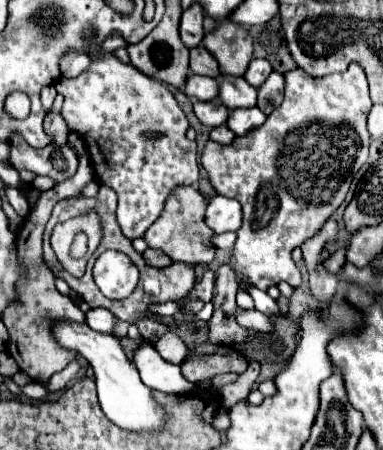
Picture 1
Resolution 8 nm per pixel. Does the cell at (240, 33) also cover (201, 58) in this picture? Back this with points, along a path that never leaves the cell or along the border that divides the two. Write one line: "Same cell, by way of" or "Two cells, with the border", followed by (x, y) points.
Two cells, with the border (202, 44), (209, 50), (209, 53), (211, 53), (211, 55), (213, 55), (213, 57), (215, 57), (215, 59), (217, 60), (220, 69), (220, 76)

